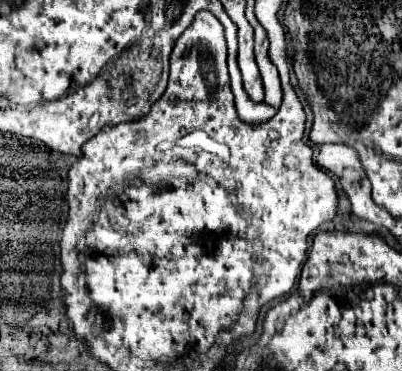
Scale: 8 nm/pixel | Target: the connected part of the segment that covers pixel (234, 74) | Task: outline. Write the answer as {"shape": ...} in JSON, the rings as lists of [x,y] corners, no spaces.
{"shape":[[[228,51],[228,69],[230,69],[230,87],[232,87],[232,93],[234,93],[238,117],[244,123],[250,123],[250,125],[260,125],[260,123],[268,121],[270,117],[274,117],[276,115],[274,107],[270,107],[266,103],[254,103],[246,95],[246,91],[242,87],[242,77],[240,77],[240,71],[238,71],[238,65],[236,65],[234,51]]]}

